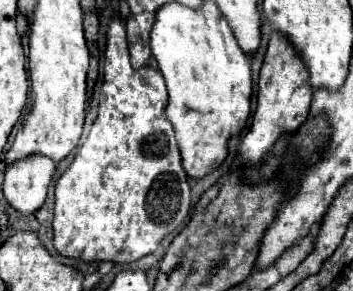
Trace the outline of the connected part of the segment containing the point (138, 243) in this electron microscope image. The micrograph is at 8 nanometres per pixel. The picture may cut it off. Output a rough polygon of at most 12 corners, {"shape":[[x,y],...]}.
{"shape":[[108,27],[54,249],[128,265],[186,221],[168,91]]}

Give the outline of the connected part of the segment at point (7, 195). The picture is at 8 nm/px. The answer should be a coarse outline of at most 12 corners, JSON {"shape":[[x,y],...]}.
{"shape":[[26,157],[4,175],[4,199],[18,213],[36,213],[56,163]]}

